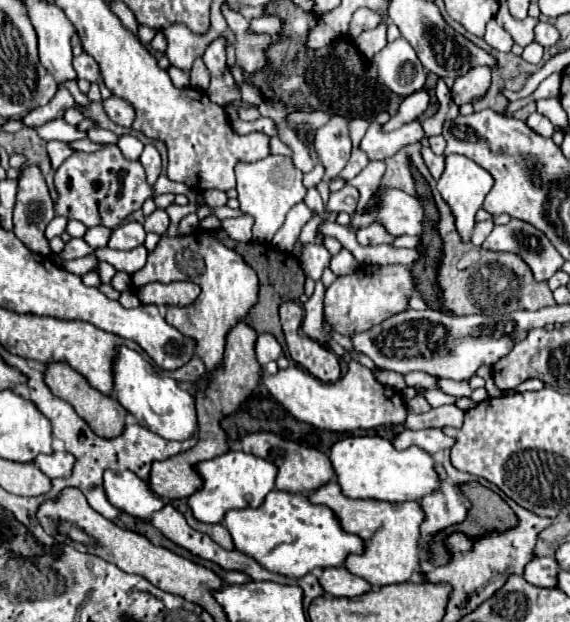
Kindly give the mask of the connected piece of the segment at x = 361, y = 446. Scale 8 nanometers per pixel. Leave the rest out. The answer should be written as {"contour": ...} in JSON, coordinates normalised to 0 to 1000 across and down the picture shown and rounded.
{"contour":[[[670,703],[596,706],[579,719],[575,735],[600,793],[618,802],[667,802],[684,809],[730,805],[768,783],[758,732],[733,719],[698,725]]]}

